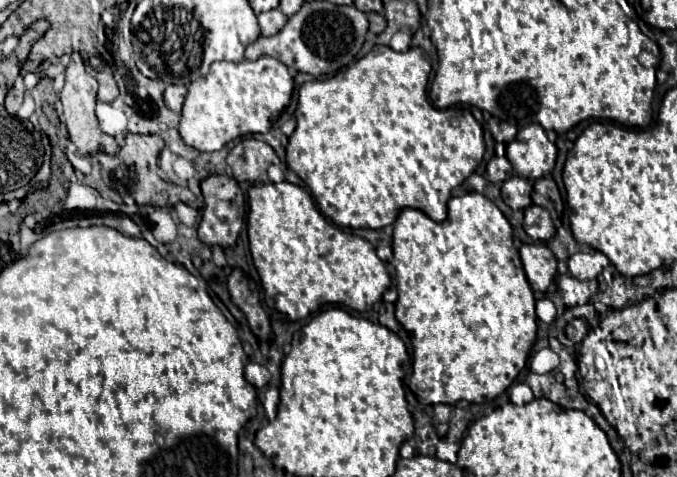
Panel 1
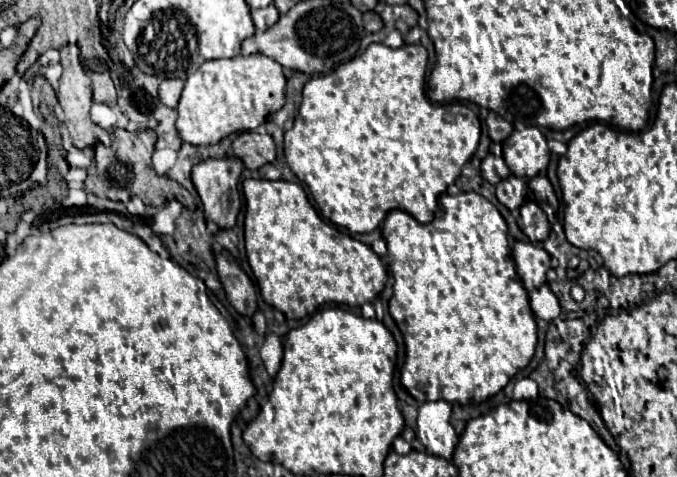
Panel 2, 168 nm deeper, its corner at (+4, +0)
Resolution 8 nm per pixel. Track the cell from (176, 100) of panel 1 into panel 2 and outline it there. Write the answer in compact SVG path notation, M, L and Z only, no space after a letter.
M167 78L159 86L159 98L169 108L177 108L181 92L183 92L183 80L179 78Z

